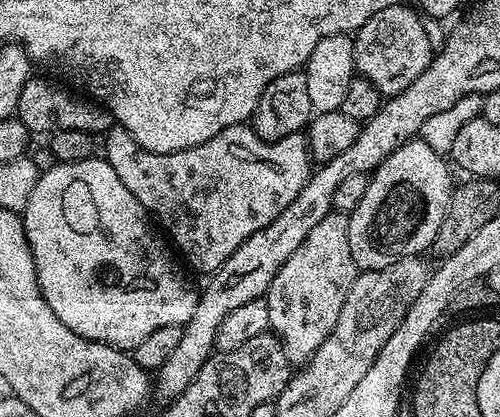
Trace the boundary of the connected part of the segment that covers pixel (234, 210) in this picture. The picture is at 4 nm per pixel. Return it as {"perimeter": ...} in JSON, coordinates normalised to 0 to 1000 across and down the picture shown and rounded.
{"perimeter":[[[474,297],[400,350],[344,369],[288,362],[256,312],[234,302],[220,307],[208,333],[208,379],[232,408],[232,427],[348,564],[346,592],[372,612],[370,631],[410,657],[434,652],[512,552],[528,552],[552,525],[624,420],[624,376],[604,317],[536,338],[522,336],[506,305]]]}

